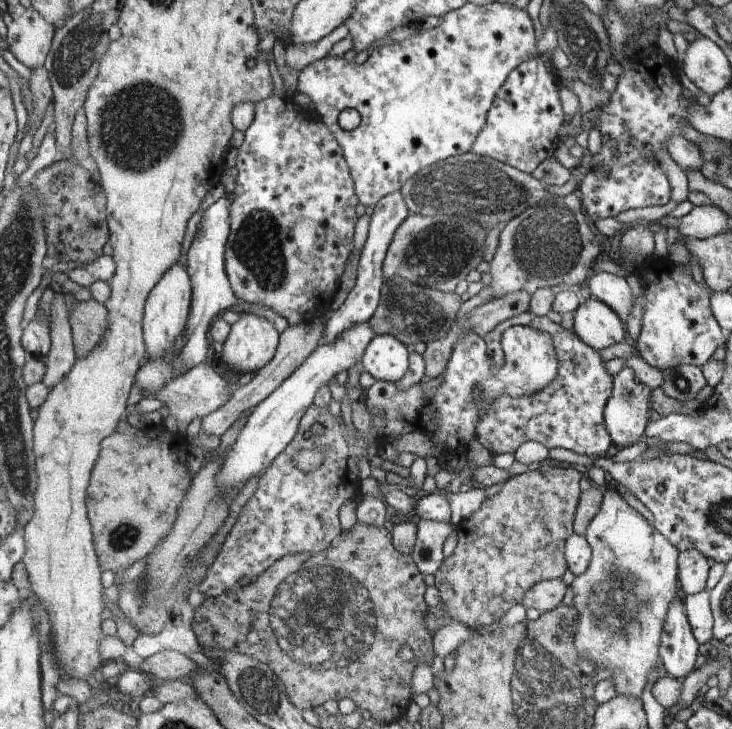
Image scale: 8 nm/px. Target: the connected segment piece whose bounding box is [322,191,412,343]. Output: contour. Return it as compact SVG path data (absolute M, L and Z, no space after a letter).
M401 191L387 195L380 200L371 210L372 221L370 224L370 233L365 246L360 254L360 265L358 266L358 279L355 288L347 297L347 300L332 314L332 317L326 324L323 342L333 342L344 330L360 322L371 320L375 310L381 304L381 294L385 286L384 278L384 260L386 259L389 247L392 245L396 236L397 229L400 228L403 221L412 213L405 202L405 197Z

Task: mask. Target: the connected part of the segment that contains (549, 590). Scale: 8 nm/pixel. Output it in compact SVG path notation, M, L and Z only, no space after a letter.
M562 579L541 581L532 586L524 598L523 605L525 608L538 609L541 614L552 611L562 605L567 590L569 590L569 585Z

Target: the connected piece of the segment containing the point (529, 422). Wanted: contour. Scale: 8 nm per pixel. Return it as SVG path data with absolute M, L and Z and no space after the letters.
M529 310L515 318L502 322L484 336L488 355L493 362L505 362L505 352L499 345L500 334L511 326L529 325L534 329L549 333L560 362L558 377L544 390L532 397L512 398L508 395L495 397L487 406L486 413L480 418L476 436L495 455L515 454L526 442L537 441L547 448L567 448L577 454L603 457L611 448L612 435L606 426L604 412L612 397L615 376L607 370L605 360L599 356L579 335L566 330L549 316L541 316Z

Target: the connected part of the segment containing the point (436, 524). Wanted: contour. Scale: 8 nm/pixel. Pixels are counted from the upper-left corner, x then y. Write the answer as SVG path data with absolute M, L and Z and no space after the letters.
M424 519L417 520L417 523L418 537L412 555L424 575L435 575L444 563L443 546L455 524Z

